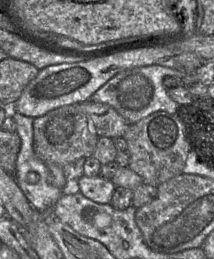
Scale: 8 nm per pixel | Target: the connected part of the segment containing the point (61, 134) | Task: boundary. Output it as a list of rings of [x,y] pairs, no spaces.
[[[80,104],[55,108],[33,121],[33,150],[43,162],[64,167],[80,158],[87,159],[92,156],[97,140],[98,136],[82,113]]]

